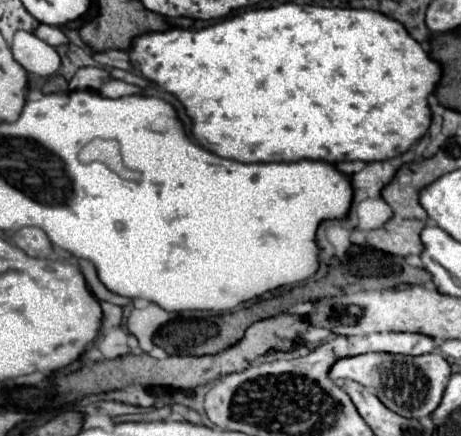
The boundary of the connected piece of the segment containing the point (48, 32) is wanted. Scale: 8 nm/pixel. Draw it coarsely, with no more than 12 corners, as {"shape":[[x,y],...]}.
{"shape":[[45,23],[35,27],[33,35],[53,47],[67,43],[59,27]]}

